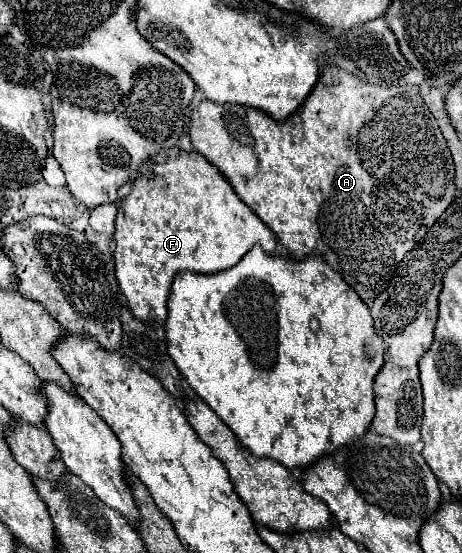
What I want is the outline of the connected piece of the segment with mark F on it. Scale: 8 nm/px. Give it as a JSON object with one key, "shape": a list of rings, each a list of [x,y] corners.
{"shape":[[[180,153],[176,159],[158,163],[148,175],[134,181],[132,193],[122,201],[116,217],[114,231],[114,261],[120,291],[128,299],[130,313],[144,323],[164,325],[168,319],[168,297],[174,277],[182,271],[194,273],[218,273],[234,267],[254,245],[260,245],[264,253],[274,253],[276,235],[266,227],[248,205],[234,193],[230,183],[210,165],[200,153]]]}

